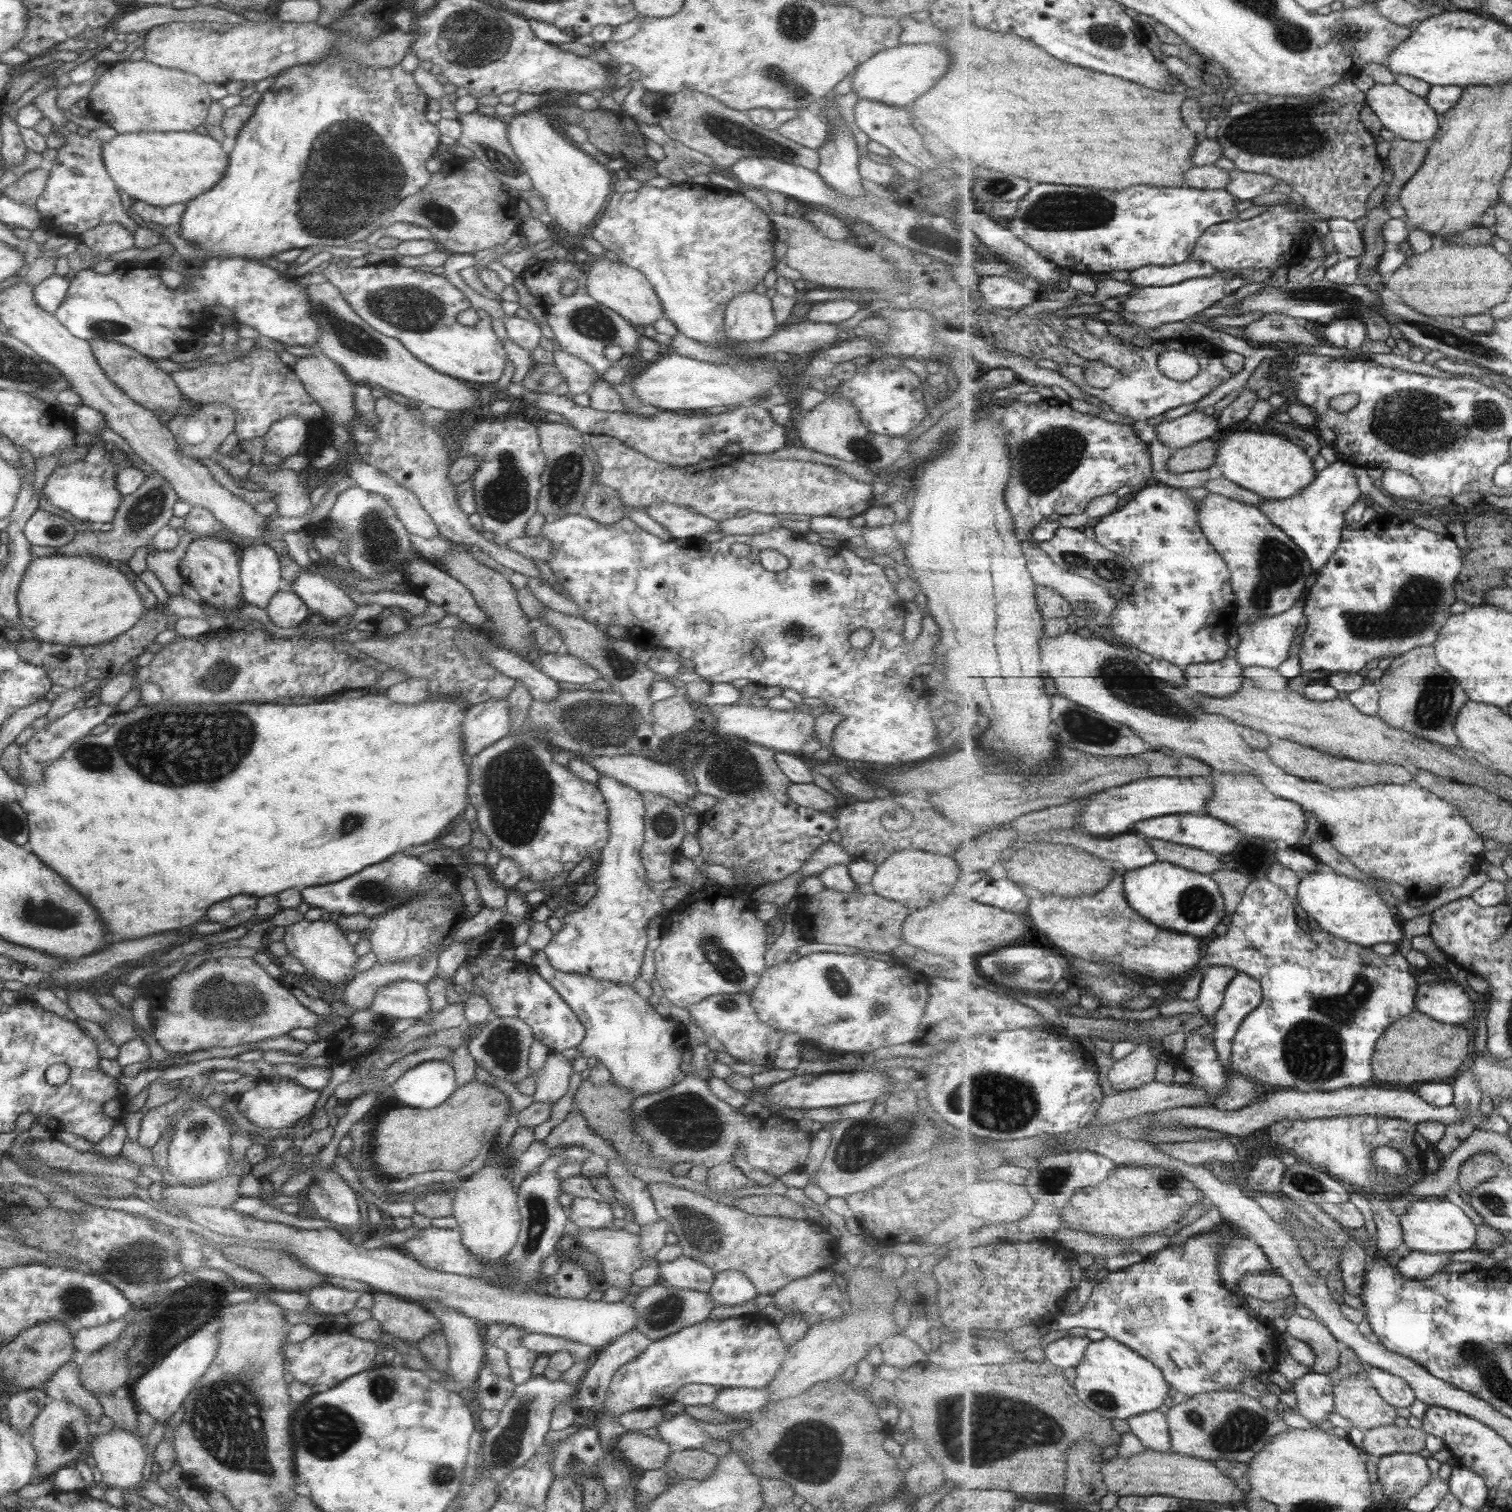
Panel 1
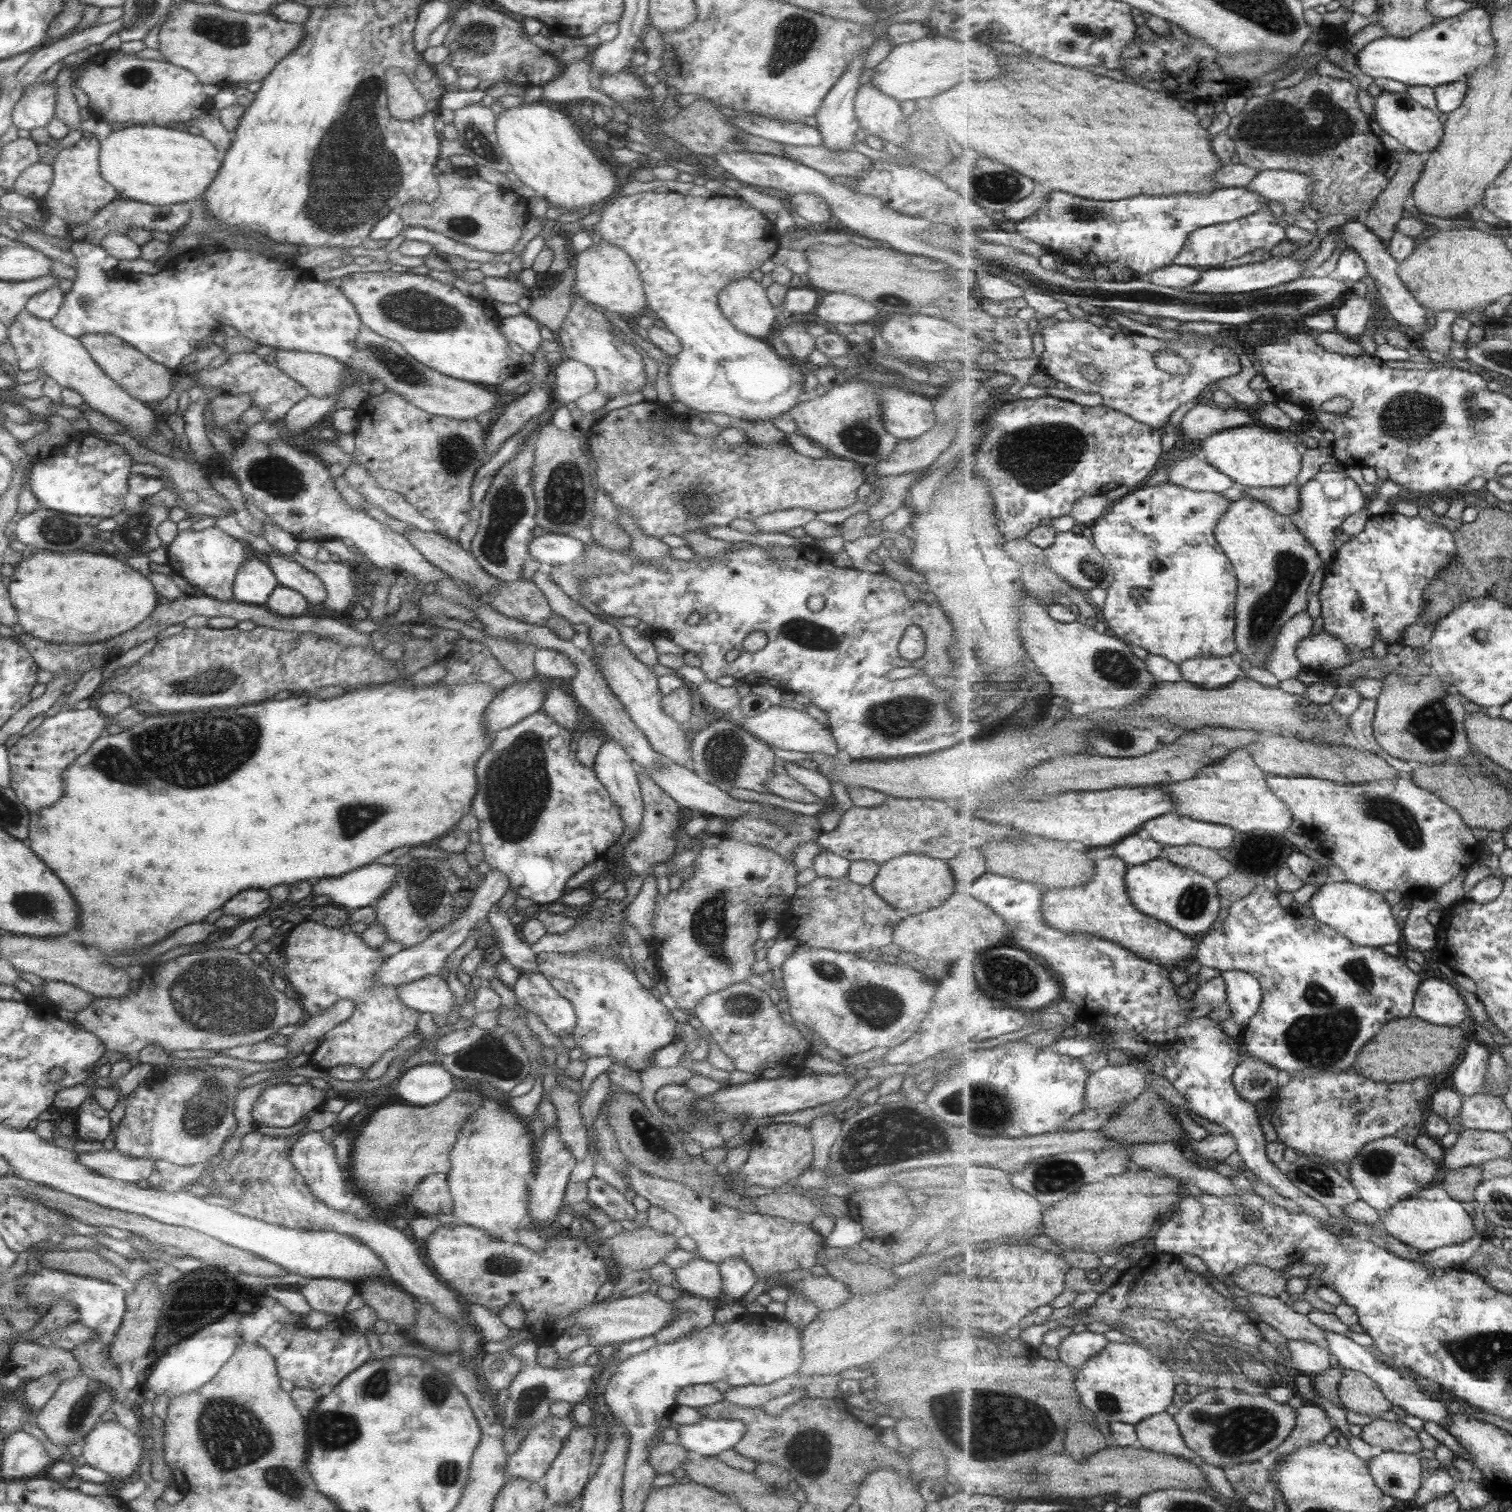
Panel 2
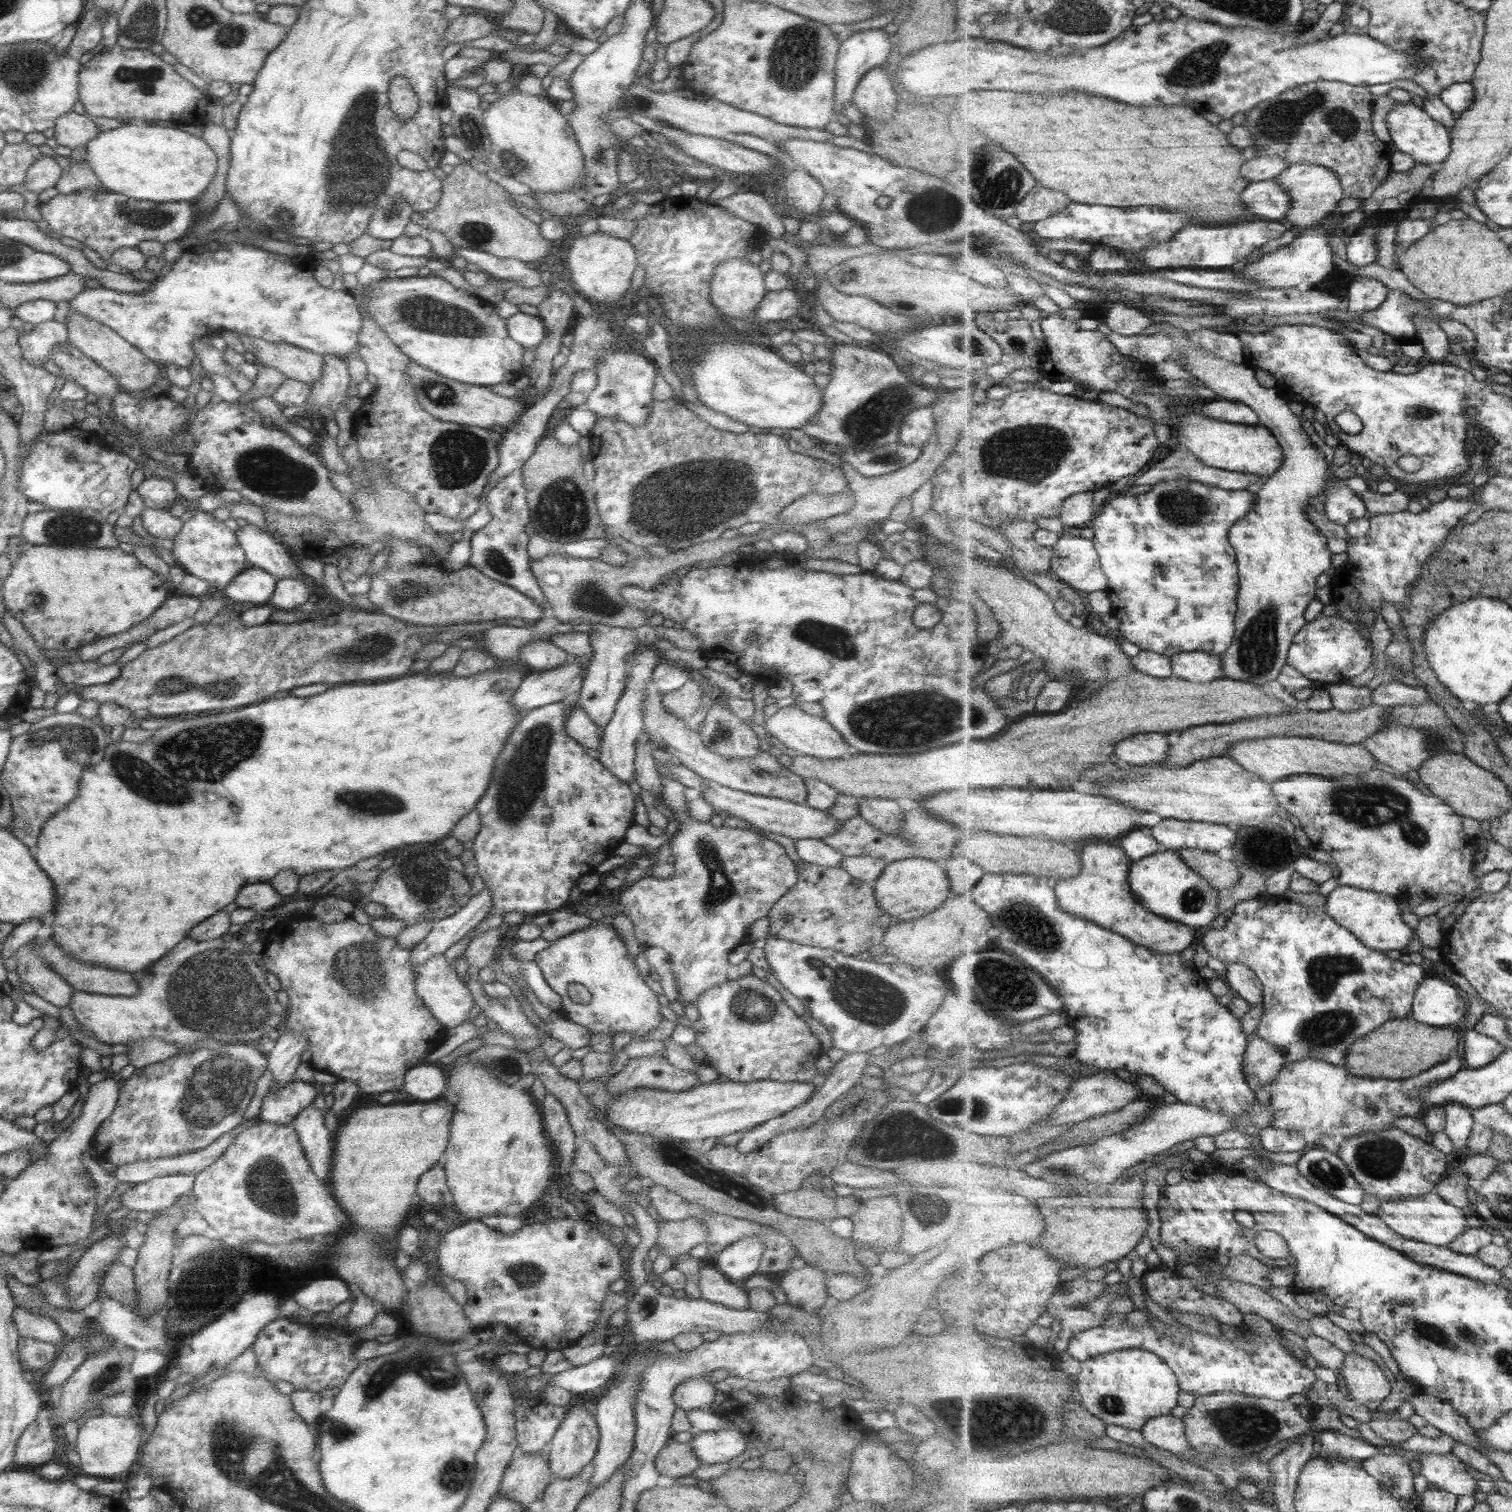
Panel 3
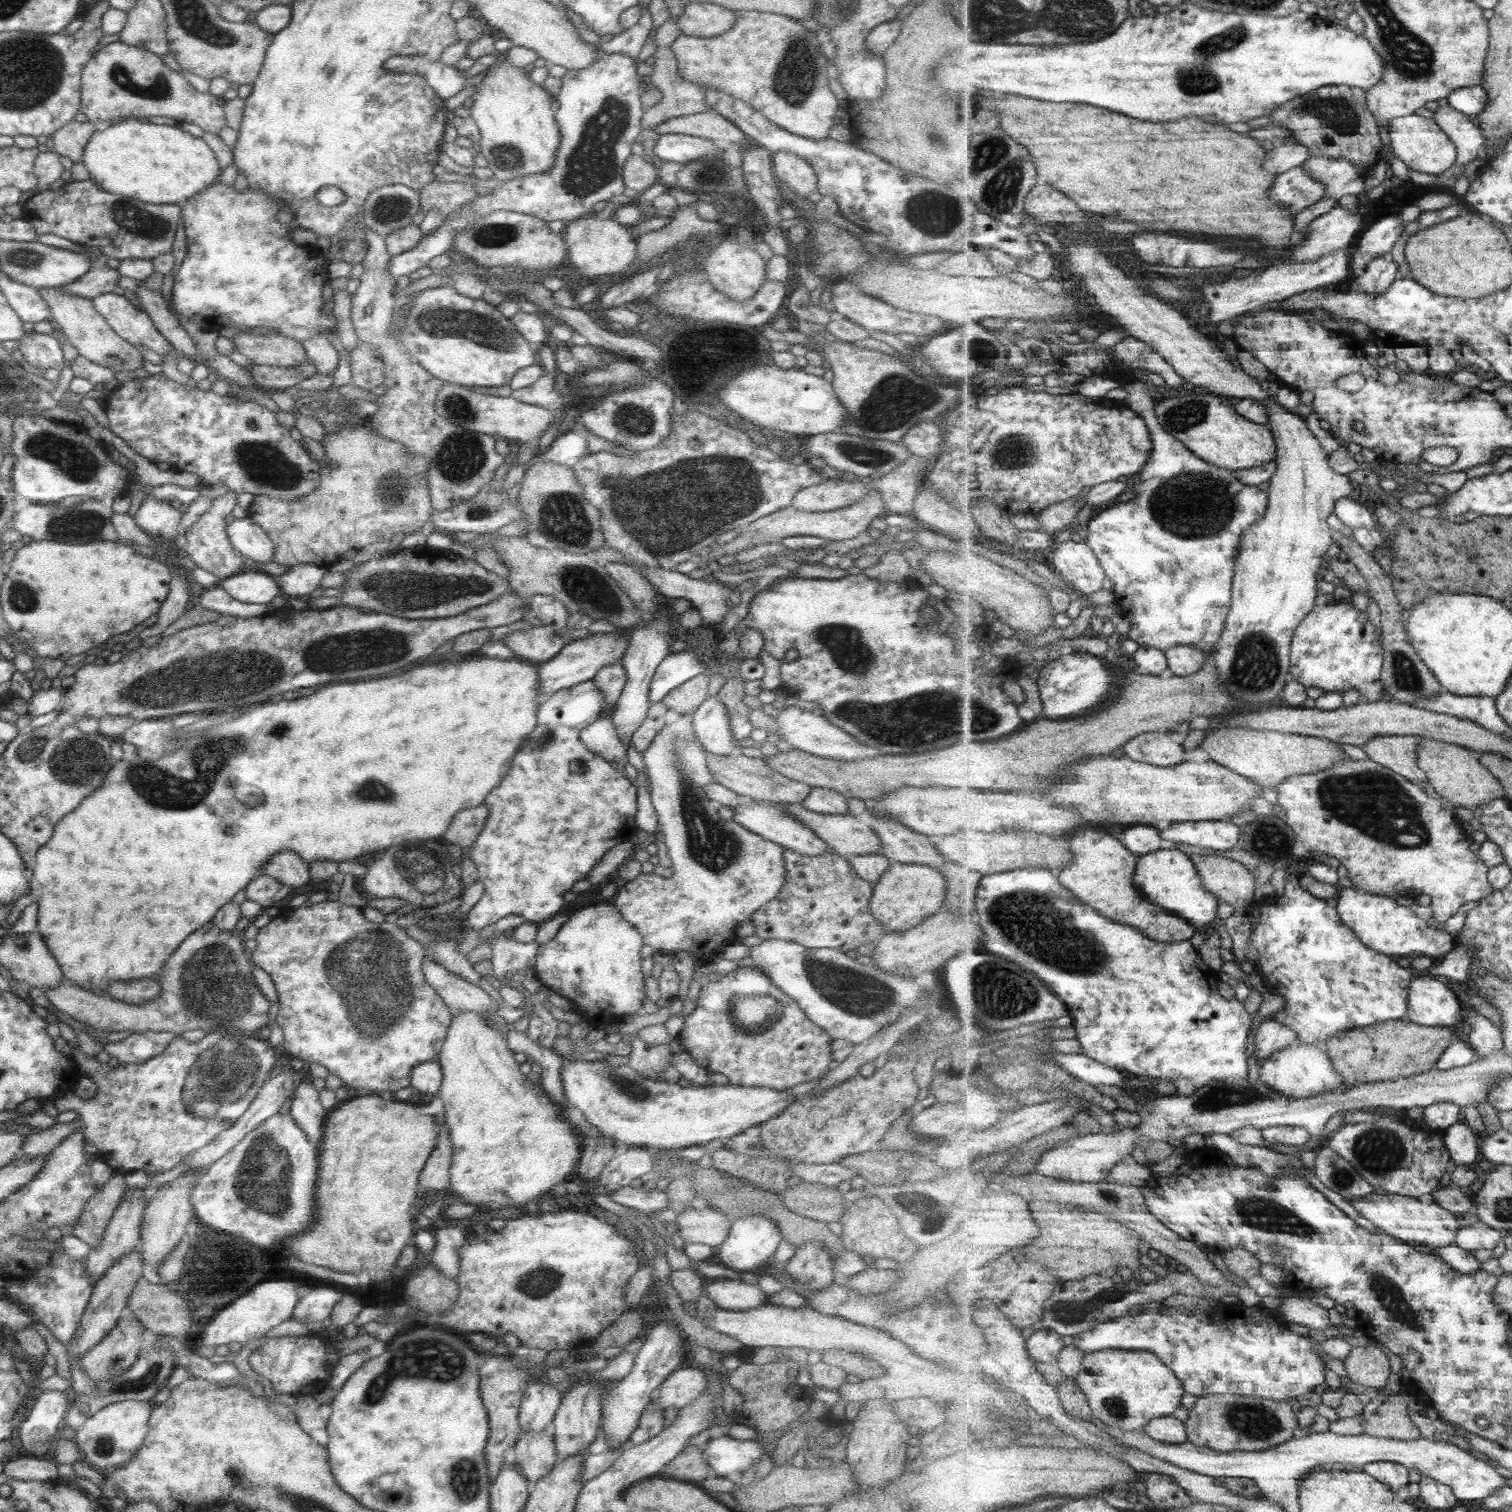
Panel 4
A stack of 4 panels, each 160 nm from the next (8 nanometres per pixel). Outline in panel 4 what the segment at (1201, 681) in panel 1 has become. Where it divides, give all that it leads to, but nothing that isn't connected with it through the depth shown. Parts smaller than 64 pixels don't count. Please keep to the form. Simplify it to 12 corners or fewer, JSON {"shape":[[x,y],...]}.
{"shape":[[1180,644],[1166,651],[1173,675],[1191,676],[1207,652]]}

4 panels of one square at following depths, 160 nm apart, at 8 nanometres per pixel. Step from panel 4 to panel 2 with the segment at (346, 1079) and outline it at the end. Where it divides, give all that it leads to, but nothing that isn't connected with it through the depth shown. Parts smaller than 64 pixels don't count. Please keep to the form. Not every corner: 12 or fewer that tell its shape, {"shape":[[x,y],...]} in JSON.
{"shape":[[303,920],[283,935],[305,1019],[336,1000],[354,1011],[317,1040],[321,1070],[366,1072],[417,1030],[387,956],[346,923]]}

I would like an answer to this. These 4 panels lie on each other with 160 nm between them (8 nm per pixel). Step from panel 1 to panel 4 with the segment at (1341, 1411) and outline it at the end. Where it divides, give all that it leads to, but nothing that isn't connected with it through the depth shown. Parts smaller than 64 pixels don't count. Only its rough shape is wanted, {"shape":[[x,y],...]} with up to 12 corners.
{"shape":[[1375,1342],[1355,1347],[1343,1365],[1361,1386],[1389,1384],[1391,1360]]}

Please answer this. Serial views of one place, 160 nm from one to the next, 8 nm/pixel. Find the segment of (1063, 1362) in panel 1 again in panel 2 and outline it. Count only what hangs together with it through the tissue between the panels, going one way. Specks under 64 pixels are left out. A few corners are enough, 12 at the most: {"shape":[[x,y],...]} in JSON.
{"shape":[[1071,1334],[1058,1348],[1072,1368],[1100,1354],[1111,1342],[1105,1334]]}

